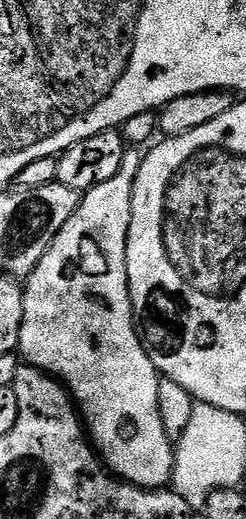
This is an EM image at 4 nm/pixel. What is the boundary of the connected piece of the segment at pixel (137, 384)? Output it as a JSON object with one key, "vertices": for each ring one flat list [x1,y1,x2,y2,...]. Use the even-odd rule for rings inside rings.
{"vertices":[[126,155,115,178,107,178,107,182,88,189,82,195,75,214,67,218,63,230,59,230,51,242,47,254,43,254,41,261,29,273,24,285,19,352,26,365,52,374,65,385,83,417,94,449,114,476,140,488,161,490,173,478,175,444,161,417,162,377,150,349,143,343,135,319,127,268,133,184,137,180,141,161,140,155]]}

